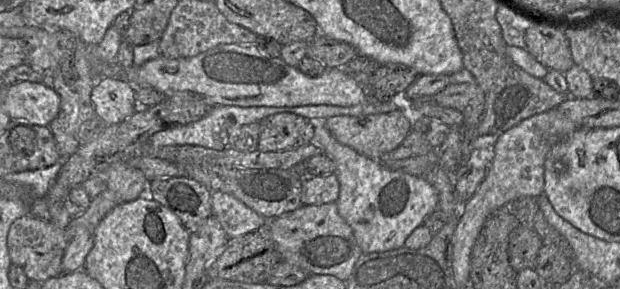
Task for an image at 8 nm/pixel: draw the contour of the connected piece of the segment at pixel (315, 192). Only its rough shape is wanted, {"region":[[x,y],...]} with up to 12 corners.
{"region":[[335,173],[302,179],[303,205],[336,202]]}

